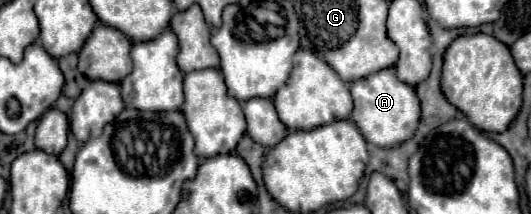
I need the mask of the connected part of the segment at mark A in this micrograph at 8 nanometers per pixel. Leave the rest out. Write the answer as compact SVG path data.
M392 67L354 81L350 85L350 93L354 97L352 121L368 143L378 147L396 147L414 137L420 121L420 101L416 97L416 89L400 81Z

